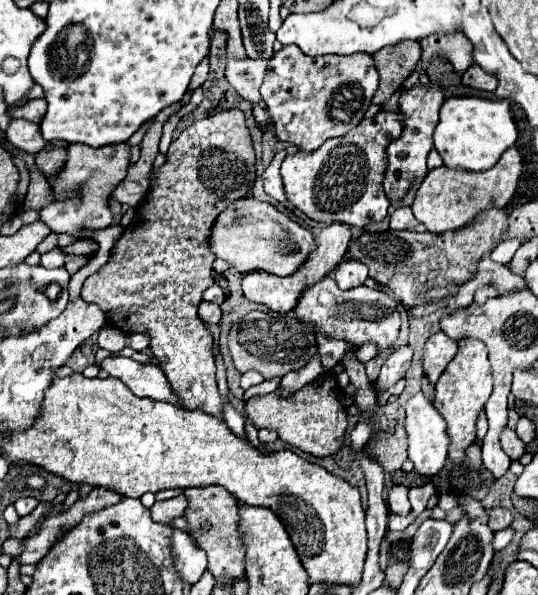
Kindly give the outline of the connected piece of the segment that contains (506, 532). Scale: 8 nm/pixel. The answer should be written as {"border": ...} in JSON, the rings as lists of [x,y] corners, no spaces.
{"border":[[[506,527],[502,531],[494,531],[494,539],[492,539],[494,551],[502,551],[510,543],[512,537],[514,537],[514,529],[512,527]]]}

